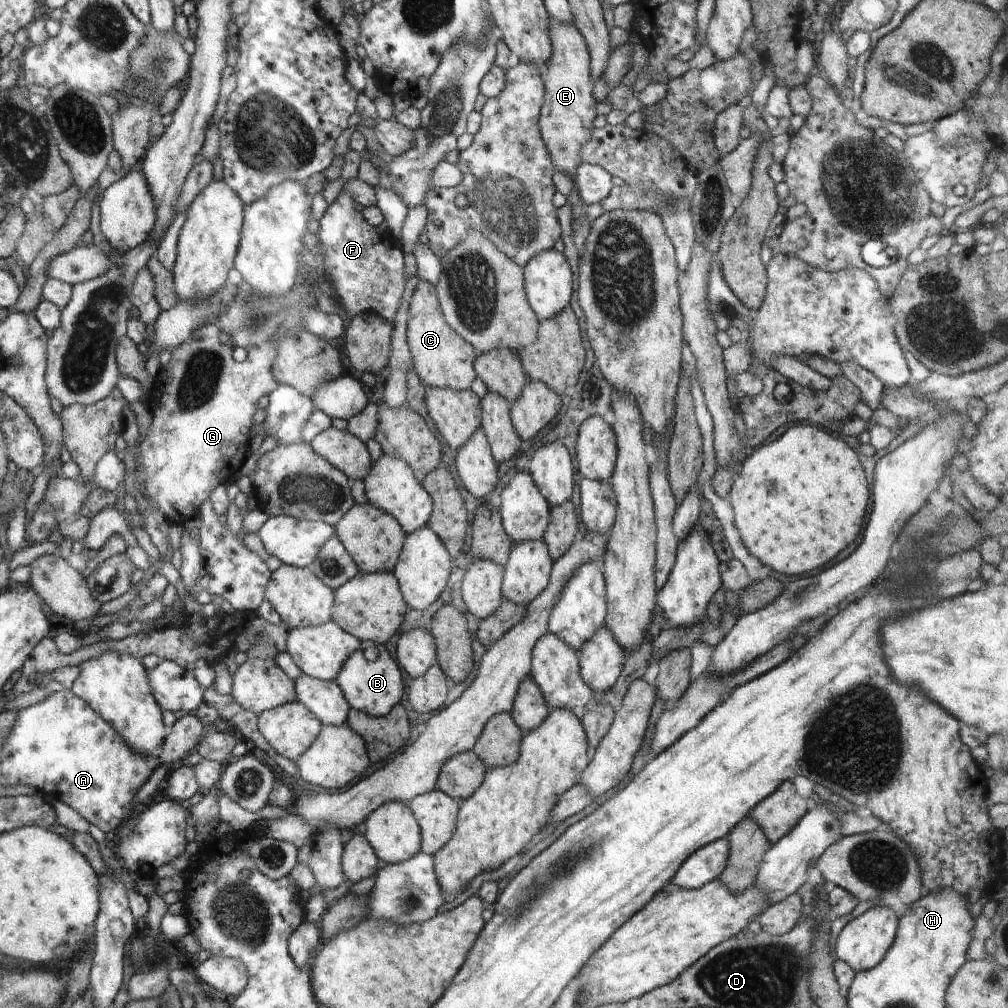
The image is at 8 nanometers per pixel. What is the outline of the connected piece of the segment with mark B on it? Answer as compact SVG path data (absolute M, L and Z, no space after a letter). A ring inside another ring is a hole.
M370 641L361 642L360 648L344 662L335 683L342 689L351 708L373 717L386 716L404 692L400 666L392 659L385 644Z

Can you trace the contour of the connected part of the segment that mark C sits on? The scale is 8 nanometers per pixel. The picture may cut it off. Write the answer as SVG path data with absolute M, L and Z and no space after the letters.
M421 280L410 297L408 308L407 341L412 353L412 368L423 384L430 388L448 388L456 392L470 390L477 378L474 362L478 354L471 344L448 326L439 305L436 287Z

